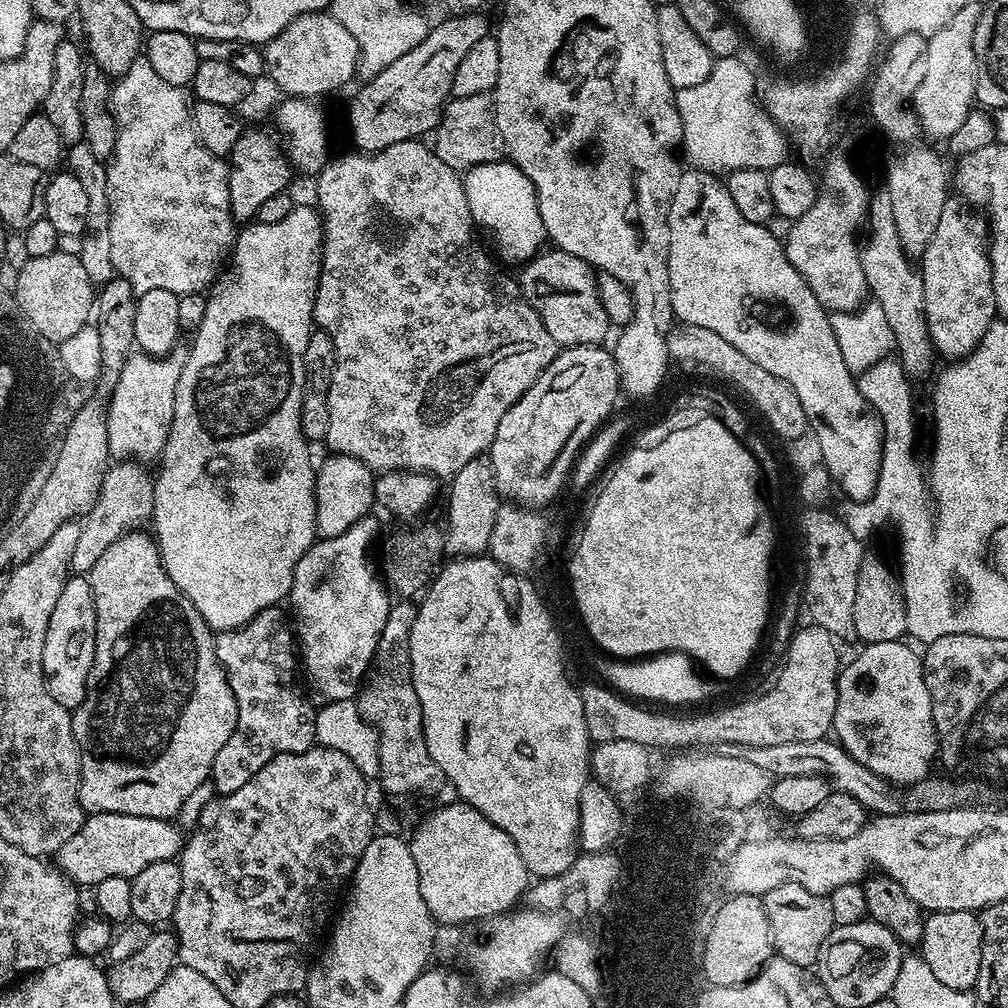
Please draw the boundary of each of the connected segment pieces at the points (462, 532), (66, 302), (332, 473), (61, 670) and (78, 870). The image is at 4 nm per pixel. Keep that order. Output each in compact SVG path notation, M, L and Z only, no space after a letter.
M487 455L475 456L451 476L452 489L448 492L448 528L444 532L444 551L449 557L478 556L488 552L488 543L494 529L496 511L499 510L501 501L498 499L492 461Z
M57 250L42 254L42 258L28 257L26 266L16 274L20 282L20 301L33 323L55 338L57 342L78 334L82 326L94 316L94 285L75 251Z
M328 454L316 468L316 535L321 540L338 538L373 511L376 498L374 473L353 456Z
M69 575L66 586L62 586L62 595L50 613L50 626L46 626L46 646L42 646L42 666L44 677L48 683L50 694L58 702L58 706L74 710L82 702L88 689L88 675L96 657L96 611L94 610L94 594L87 575Z
M94 812L85 819L78 834L56 852L54 864L73 884L94 886L106 878L121 876L131 880L154 862L176 860L185 843L185 833L172 820Z

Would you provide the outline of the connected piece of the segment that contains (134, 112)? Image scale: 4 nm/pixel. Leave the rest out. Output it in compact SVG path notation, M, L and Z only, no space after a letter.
M138 58L126 70L112 86L112 99L110 107L112 117L116 119L116 145L112 151L110 159L107 161L108 181L106 190L109 194L110 206L110 242L114 242L114 266L115 275L126 278L130 286L136 292L137 297L145 294L148 290L170 290L179 297L188 292L204 292L211 289L216 283L222 269L227 265L232 248L236 245L238 235L238 222L232 217L230 210L230 182L228 181L229 165L225 157L215 156L198 138L196 127L192 121L193 105L188 104L189 93L184 88L170 86L170 82L165 82L162 77L150 66L147 58Z

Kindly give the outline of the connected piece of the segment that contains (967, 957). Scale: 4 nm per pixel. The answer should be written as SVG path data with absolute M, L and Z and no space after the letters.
M934 912L925 919L922 938L918 945L919 955L924 957L930 974L938 978L950 990L972 992L976 987L978 970L982 966L982 926L976 912Z

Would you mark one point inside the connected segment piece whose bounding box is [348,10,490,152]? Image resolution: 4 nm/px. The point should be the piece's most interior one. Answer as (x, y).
(404, 102)

